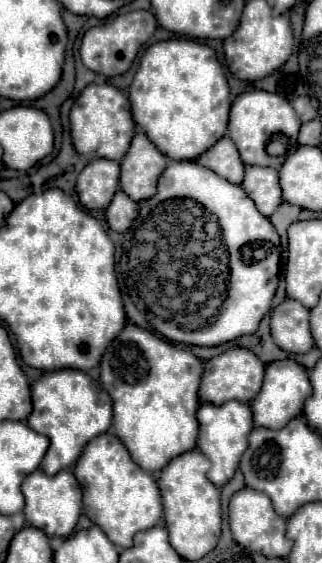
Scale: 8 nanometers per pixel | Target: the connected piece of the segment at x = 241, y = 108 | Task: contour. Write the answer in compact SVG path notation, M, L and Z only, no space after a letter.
M265 90L243 92L235 98L229 116L229 136L235 142L241 160L249 166L281 168L283 160L297 148L297 134L301 120L297 118L290 102L278 93Z

